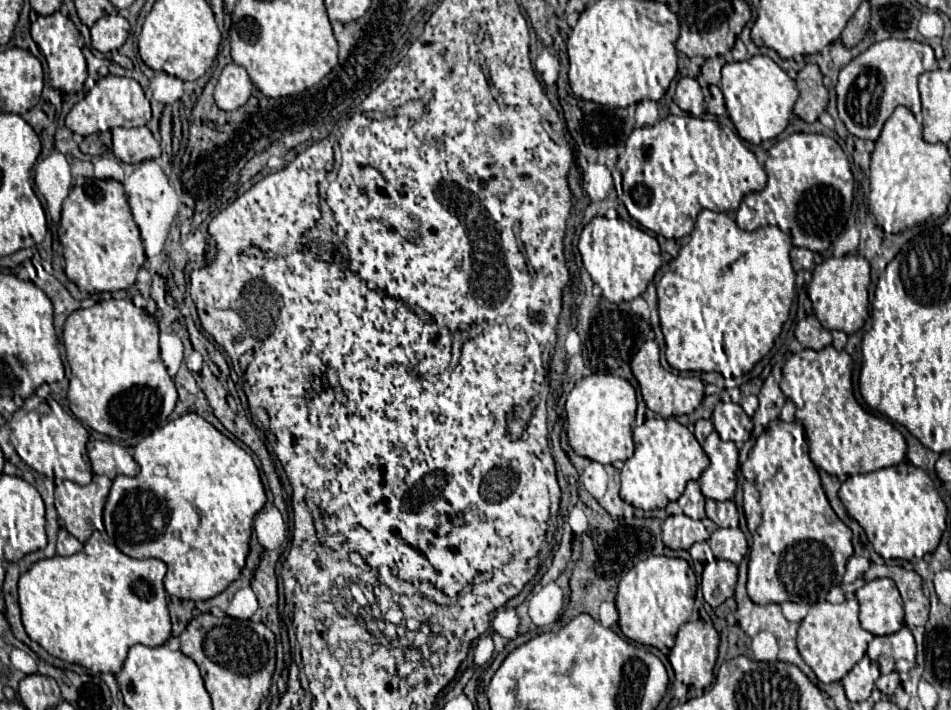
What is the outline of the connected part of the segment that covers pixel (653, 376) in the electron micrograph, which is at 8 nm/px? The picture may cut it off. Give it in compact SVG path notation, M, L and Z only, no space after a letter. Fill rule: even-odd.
M647 340L644 345L640 347L640 351L634 355L632 363L632 373L640 385L642 397L648 405L648 409L652 409L654 413L662 415L662 417L676 417L676 415L686 415L692 413L704 397L704 383L695 376L683 377L681 375L674 375L670 371L666 371L660 365L660 357L658 357L658 343L654 340Z

